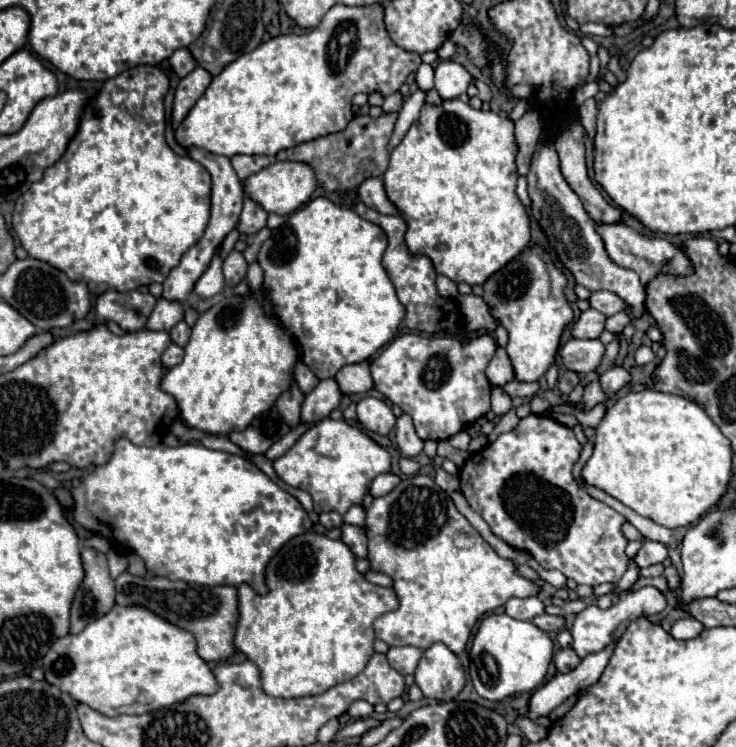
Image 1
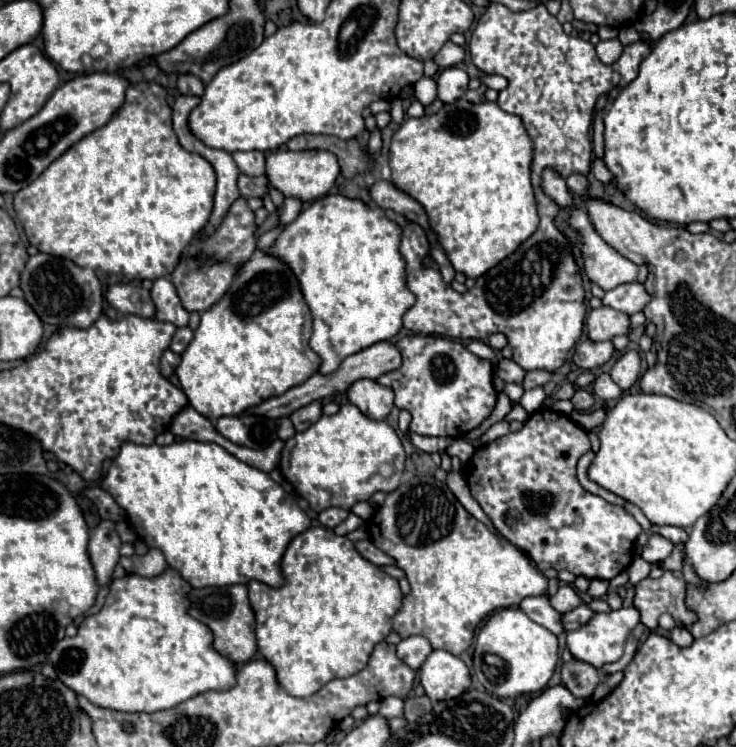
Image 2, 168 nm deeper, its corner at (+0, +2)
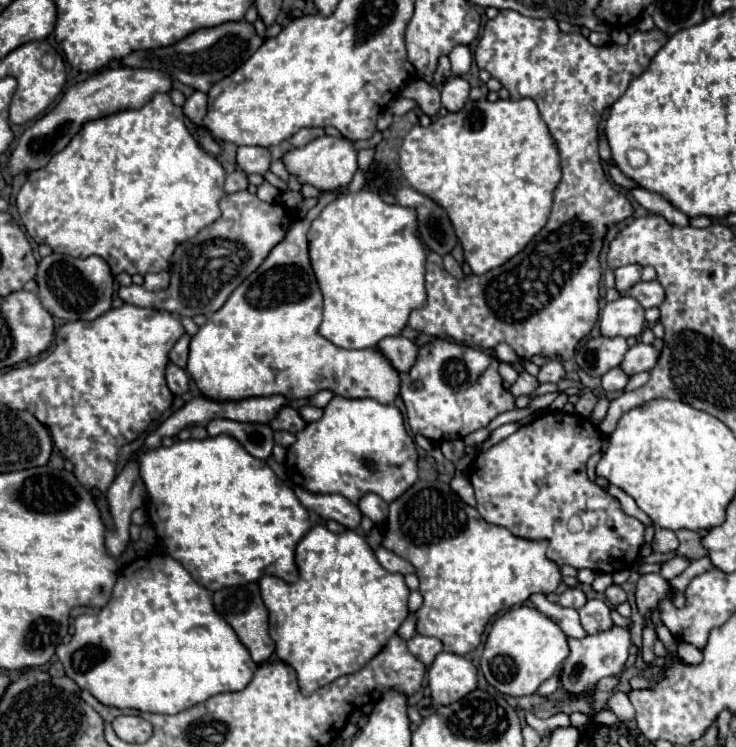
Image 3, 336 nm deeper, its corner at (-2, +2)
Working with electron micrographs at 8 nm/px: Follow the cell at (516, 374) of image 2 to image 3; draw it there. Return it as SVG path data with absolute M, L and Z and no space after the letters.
M522 372L522 374L518 376L518 380L510 386L510 392L512 392L514 396L520 396L520 394L532 394L538 386L540 386L540 382L538 382L532 374Z

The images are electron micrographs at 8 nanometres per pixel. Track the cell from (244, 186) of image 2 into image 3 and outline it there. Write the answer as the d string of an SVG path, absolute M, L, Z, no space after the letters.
M236 170L236 172L232 172L232 174L228 174L228 178L226 178L226 192L228 194L232 194L232 192L238 192L238 190L244 190L248 186L248 180L246 180L246 174L244 172L240 172L240 170Z

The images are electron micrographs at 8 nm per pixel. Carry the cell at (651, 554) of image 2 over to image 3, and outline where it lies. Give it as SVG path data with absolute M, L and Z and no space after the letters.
M656 528L652 548L654 548L654 552L672 552L672 550L678 548L678 538L676 538L676 534L672 530Z

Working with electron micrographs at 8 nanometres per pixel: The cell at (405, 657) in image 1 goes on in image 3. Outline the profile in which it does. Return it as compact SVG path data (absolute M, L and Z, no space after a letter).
M416 634L414 638L408 640L408 650L426 666L430 666L436 658L436 654L442 652L442 642L438 638L430 638L430 636L422 636Z

